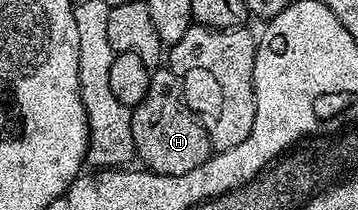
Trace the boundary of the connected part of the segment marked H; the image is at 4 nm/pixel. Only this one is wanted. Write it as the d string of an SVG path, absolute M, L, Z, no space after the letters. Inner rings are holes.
M167 67L152 73L146 95L132 109L132 130L136 157L144 160L153 173L186 175L194 167L202 167L214 152L204 124L184 98L182 83Z

